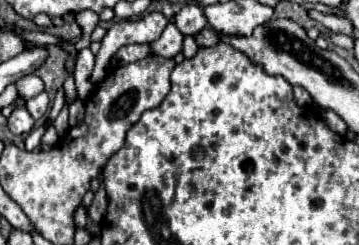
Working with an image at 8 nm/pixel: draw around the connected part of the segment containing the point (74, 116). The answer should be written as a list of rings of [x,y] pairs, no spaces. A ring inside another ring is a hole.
[[[82,100],[74,101],[69,107],[69,119],[68,124],[72,128],[74,126],[79,125],[85,113],[85,104]]]

